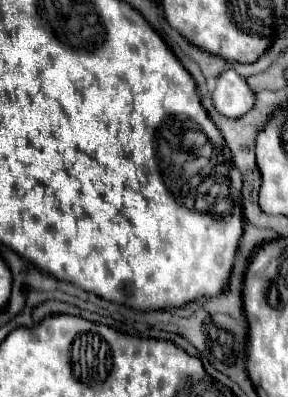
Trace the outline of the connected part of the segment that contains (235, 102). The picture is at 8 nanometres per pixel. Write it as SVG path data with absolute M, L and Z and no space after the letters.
M225 71L217 77L215 87L211 91L211 99L215 109L231 119L245 115L255 103L251 87L235 71Z

